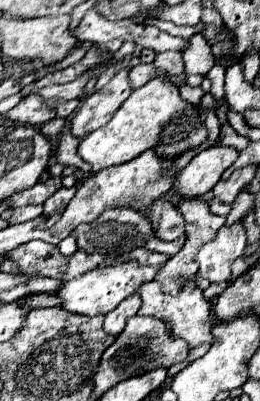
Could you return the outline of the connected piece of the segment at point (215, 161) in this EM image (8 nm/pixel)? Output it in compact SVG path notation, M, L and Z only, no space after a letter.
M213 146L201 150L193 160L179 172L175 180L175 192L185 194L185 198L203 196L209 192L219 180L221 174L233 166L239 152L227 146Z

